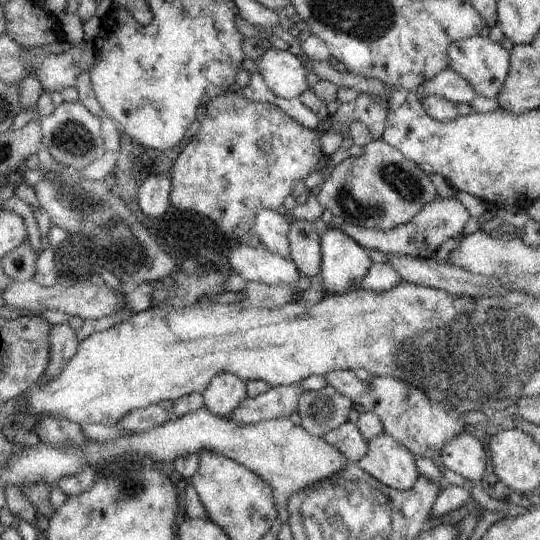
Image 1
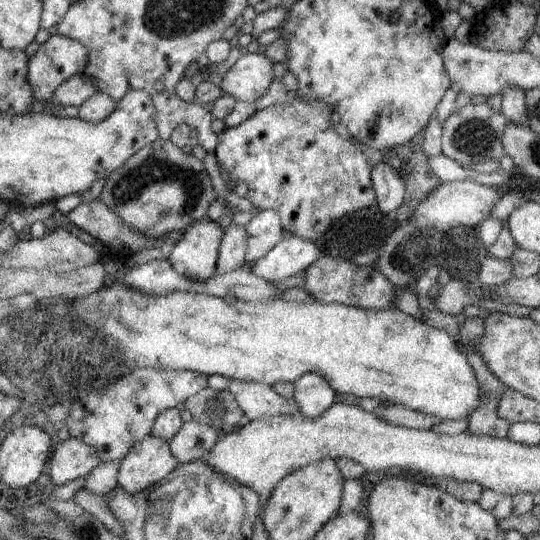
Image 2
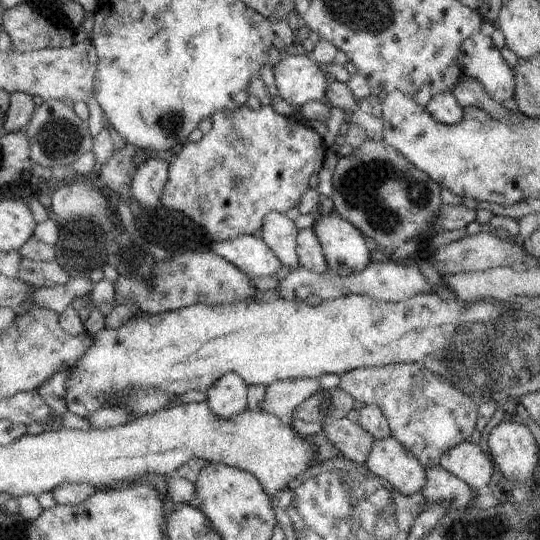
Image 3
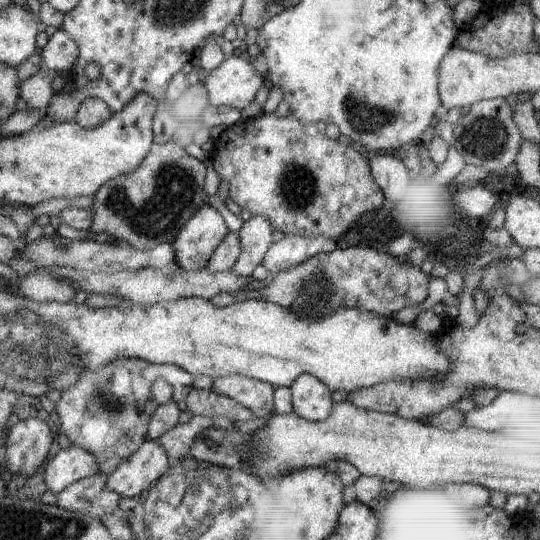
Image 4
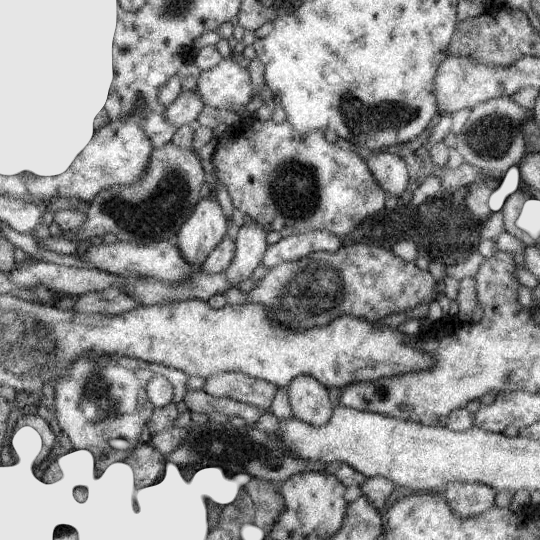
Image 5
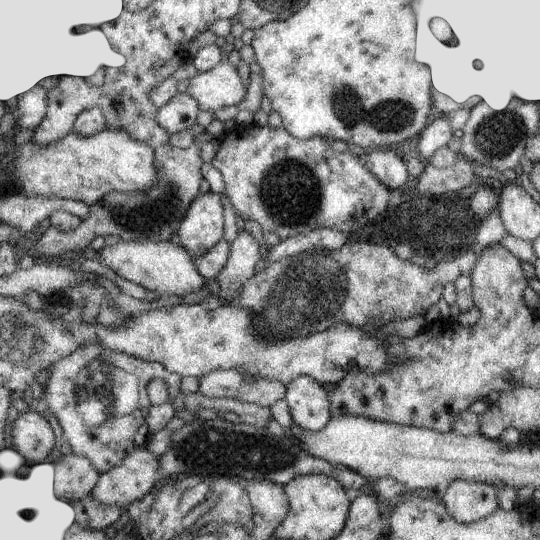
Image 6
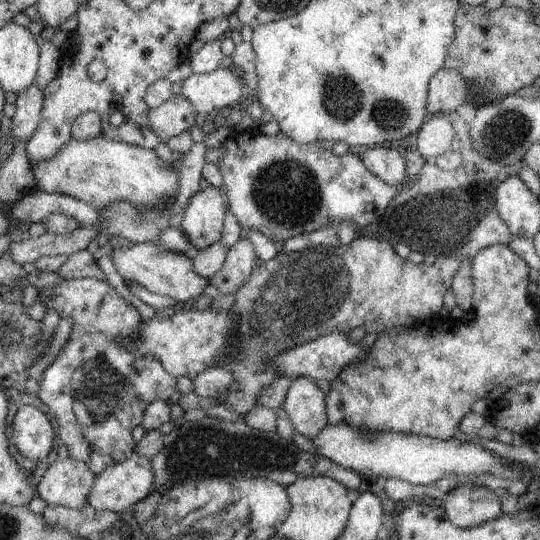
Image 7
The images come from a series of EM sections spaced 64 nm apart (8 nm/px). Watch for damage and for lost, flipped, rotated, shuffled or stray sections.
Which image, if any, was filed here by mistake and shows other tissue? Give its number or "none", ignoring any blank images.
none

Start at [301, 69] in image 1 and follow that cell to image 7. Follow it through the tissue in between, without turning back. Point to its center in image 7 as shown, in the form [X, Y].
[209, 94]

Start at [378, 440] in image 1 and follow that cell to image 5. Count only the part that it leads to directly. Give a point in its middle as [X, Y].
[141, 471]

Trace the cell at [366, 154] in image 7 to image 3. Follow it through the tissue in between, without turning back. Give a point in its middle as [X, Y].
[146, 185]

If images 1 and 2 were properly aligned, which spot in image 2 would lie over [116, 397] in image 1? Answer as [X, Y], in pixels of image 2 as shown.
[423, 397]

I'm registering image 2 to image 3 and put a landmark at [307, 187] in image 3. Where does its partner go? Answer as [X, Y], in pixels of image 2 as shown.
[232, 187]

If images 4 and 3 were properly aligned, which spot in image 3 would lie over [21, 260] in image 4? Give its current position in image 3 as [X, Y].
[518, 260]

